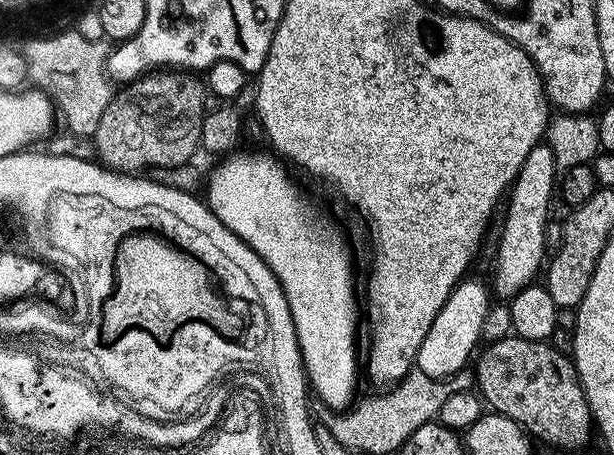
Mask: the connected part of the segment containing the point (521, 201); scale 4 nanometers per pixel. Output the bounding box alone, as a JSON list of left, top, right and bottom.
[493,167,557,299]

